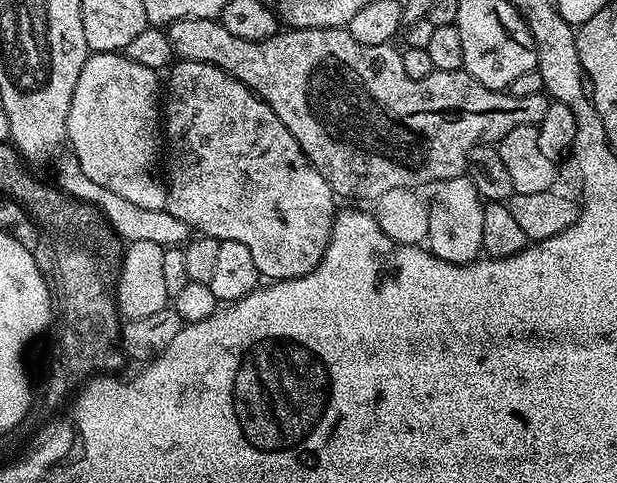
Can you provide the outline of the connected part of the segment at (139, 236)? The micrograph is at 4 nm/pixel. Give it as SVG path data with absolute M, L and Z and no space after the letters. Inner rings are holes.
M67 150L65 154L55 164L55 176L58 187L62 188L73 198L83 200L86 204L91 204L97 210L101 210L103 217L113 226L113 230L118 234L120 240L127 244L133 242L157 242L163 248L173 248L182 246L192 239L193 229L181 218L173 218L166 208L161 210L145 210L145 206L137 206L133 202L121 198L121 194L113 194L113 190L105 190L105 186L97 186L93 178L85 175L85 170L81 170L81 162L77 162L75 153Z

